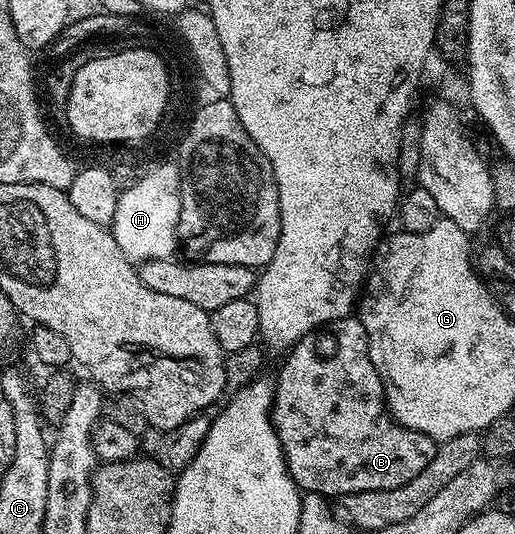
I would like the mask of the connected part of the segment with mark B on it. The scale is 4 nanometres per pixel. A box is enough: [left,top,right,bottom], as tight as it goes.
[271,332,438,499]

